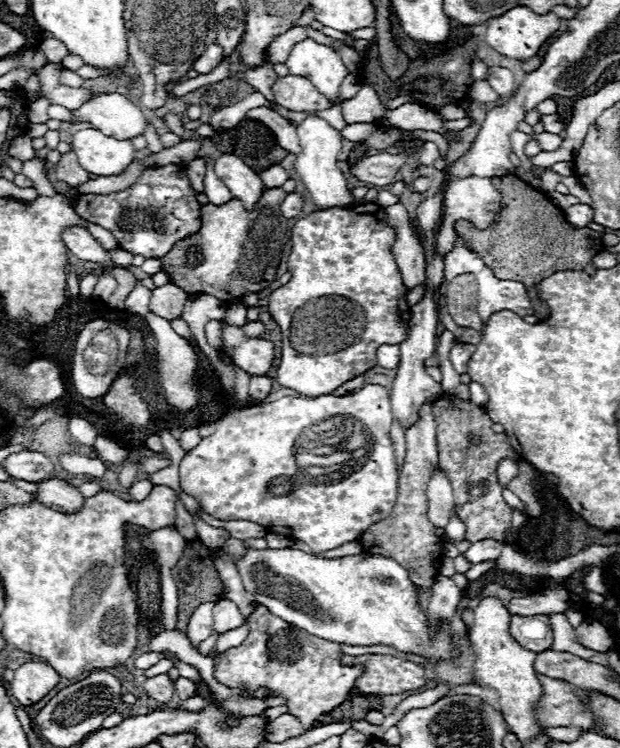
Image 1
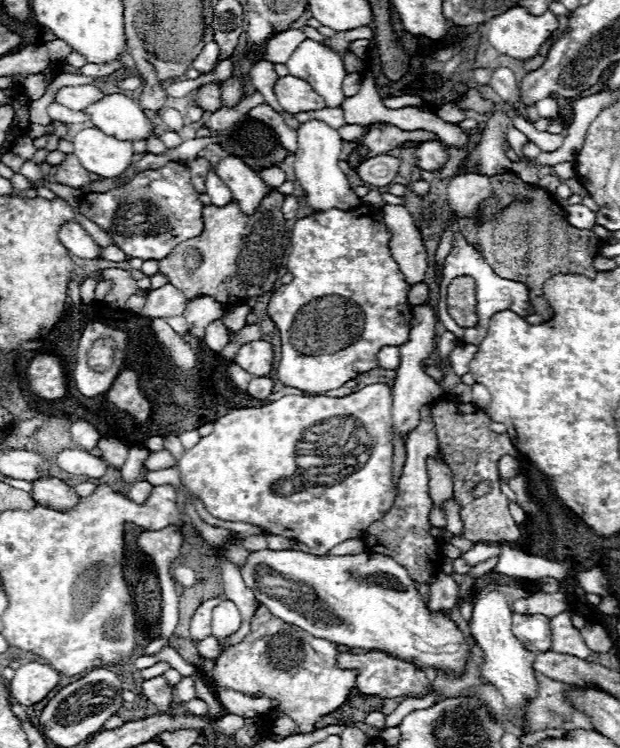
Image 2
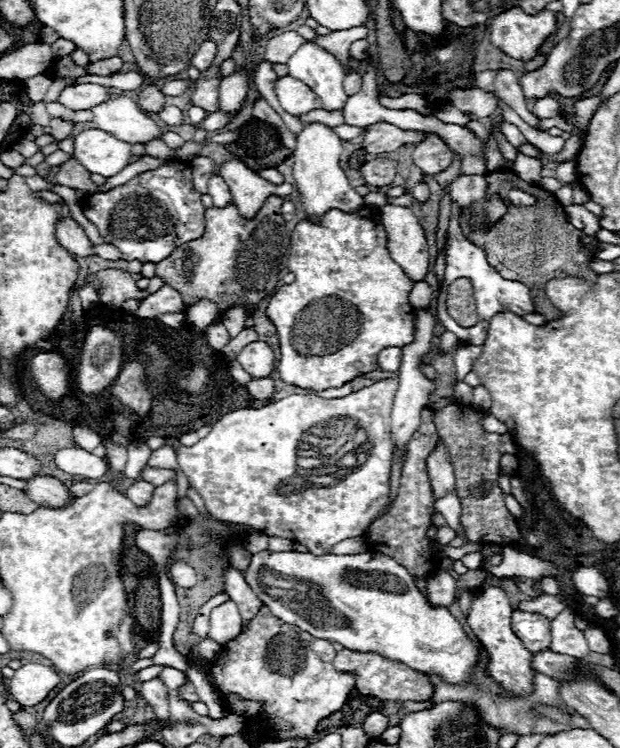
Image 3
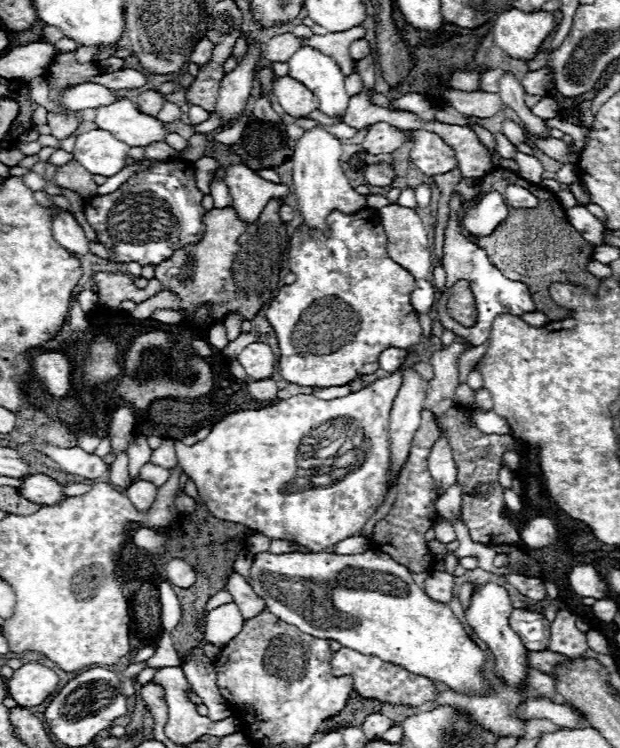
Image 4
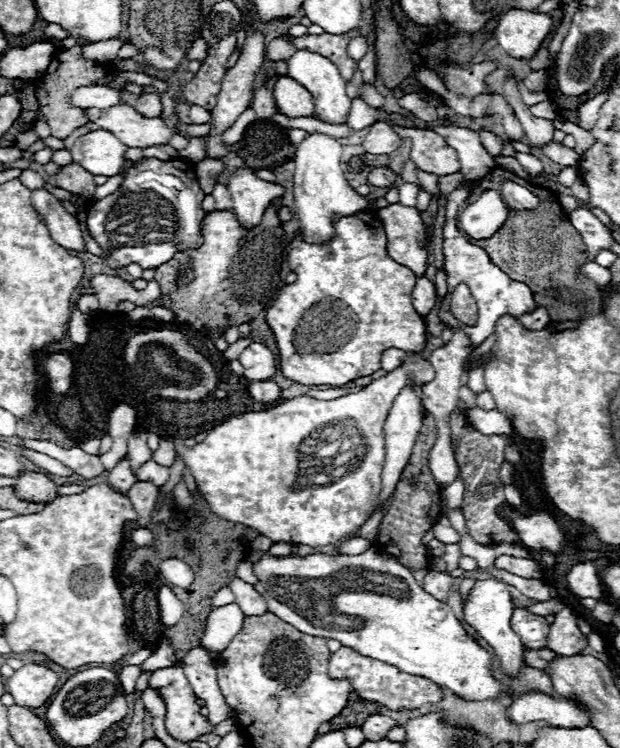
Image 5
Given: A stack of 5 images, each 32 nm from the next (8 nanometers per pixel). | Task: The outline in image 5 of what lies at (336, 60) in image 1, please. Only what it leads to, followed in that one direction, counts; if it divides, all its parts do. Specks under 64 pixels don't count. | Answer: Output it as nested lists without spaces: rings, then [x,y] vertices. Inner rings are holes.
[[[298,50],[294,52],[294,56],[288,58],[288,76],[298,80],[314,98],[316,98],[316,112],[332,122],[332,124],[344,124],[346,122],[346,114],[350,110],[350,98],[346,96],[346,88],[344,88],[344,80],[336,68],[336,64],[332,60],[328,60],[326,56],[318,54],[318,52],[310,52],[306,50]]]

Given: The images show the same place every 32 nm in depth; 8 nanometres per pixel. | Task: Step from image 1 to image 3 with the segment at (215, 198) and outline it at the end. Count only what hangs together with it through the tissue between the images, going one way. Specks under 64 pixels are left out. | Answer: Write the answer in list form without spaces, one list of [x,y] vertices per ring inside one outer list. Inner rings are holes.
[[[212,174],[210,180],[208,180],[208,194],[212,196],[212,202],[214,202],[216,208],[224,208],[232,202],[232,196],[230,196],[226,182],[216,174]]]

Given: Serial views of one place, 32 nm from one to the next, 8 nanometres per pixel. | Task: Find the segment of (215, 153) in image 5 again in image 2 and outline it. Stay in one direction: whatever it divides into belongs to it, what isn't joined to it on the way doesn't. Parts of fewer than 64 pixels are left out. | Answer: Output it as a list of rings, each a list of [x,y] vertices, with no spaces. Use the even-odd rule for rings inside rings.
[[[228,78],[228,80],[226,80],[226,86],[224,86],[224,90],[222,90],[222,106],[232,108],[232,106],[238,104],[238,100],[240,100],[240,96],[242,96],[240,82],[242,82],[242,78]]]

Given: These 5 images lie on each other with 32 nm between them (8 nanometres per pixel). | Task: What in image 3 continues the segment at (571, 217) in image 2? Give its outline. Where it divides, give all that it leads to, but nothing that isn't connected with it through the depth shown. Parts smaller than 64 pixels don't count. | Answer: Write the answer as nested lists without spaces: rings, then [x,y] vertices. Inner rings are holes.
[[[572,204],[572,206],[566,206],[564,210],[566,210],[568,222],[570,222],[574,228],[584,230],[584,232],[588,232],[590,236],[594,236],[596,230],[600,228],[598,216],[592,214],[592,212],[590,212],[588,208],[584,208],[582,204]]]

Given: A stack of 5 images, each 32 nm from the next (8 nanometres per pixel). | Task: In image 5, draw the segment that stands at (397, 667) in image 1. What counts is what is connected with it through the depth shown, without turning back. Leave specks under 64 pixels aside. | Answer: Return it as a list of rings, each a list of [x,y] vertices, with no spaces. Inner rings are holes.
[[[342,646],[338,652],[334,652],[330,656],[328,670],[330,670],[330,678],[350,678],[352,688],[360,698],[378,702],[378,704],[388,706],[392,710],[400,710],[400,708],[414,710],[414,708],[420,708],[424,704],[436,704],[442,698],[438,684],[434,684],[432,680],[406,674],[392,664],[386,664],[386,662],[380,662],[374,658],[366,658],[360,652],[346,648],[346,646]]]

